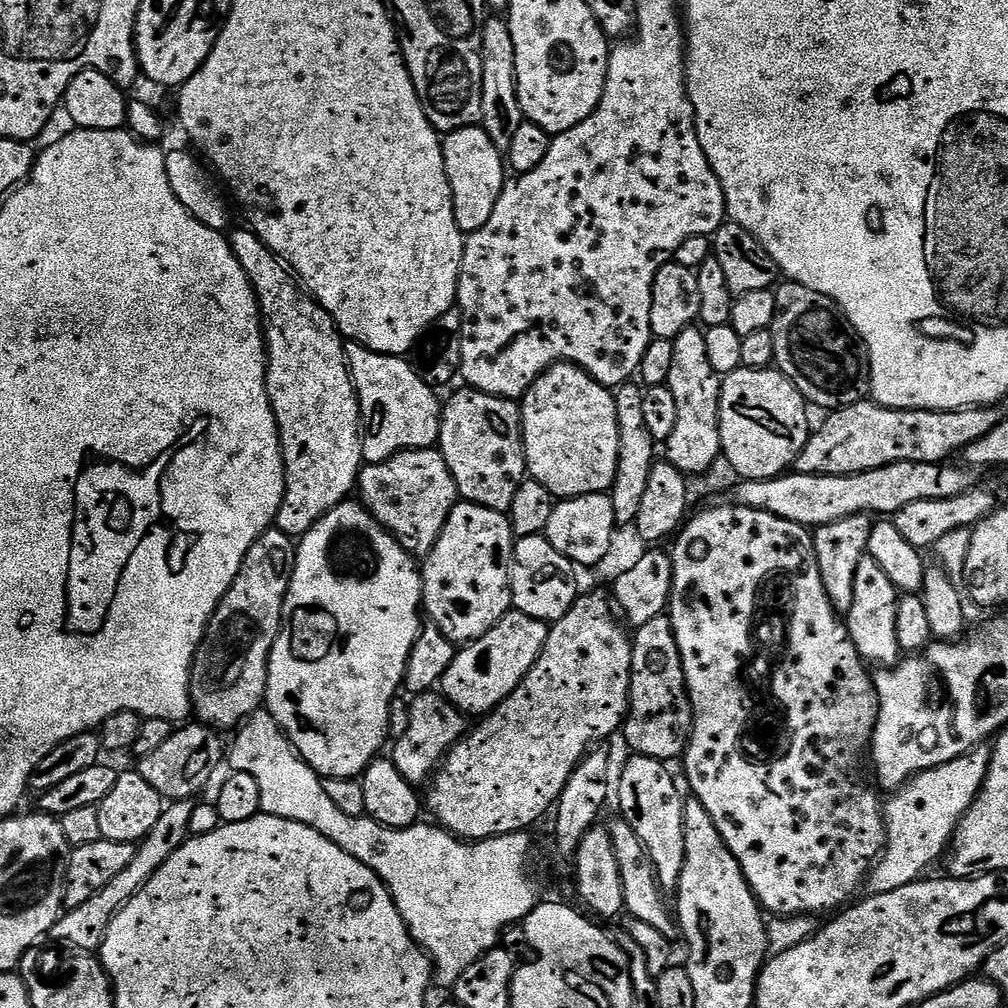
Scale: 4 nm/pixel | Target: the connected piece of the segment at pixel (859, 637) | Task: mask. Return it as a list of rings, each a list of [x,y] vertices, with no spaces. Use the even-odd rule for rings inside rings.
[[[866,555],[858,562],[858,574],[854,574],[854,606],[846,613],[846,636],[854,642],[858,654],[869,665],[892,666],[901,659],[896,633],[896,605],[898,590],[886,578],[886,570]]]

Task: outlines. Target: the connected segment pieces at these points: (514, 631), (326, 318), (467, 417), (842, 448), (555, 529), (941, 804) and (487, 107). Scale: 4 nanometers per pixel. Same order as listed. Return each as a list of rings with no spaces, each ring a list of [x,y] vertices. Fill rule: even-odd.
[[[509,610],[482,638],[463,645],[457,651],[454,662],[450,662],[450,670],[446,670],[439,682],[439,691],[469,717],[480,718],[493,712],[532,669],[544,649],[548,630],[549,625],[545,621]]]
[[[244,228],[231,233],[230,243],[234,258],[238,258],[242,270],[246,270],[260,304],[268,350],[268,400],[276,415],[280,449],[284,452],[284,501],[276,515],[275,527],[287,536],[299,538],[308,533],[331,508],[349,499],[357,487],[360,470],[365,463],[360,399],[356,397],[352,374],[348,371],[348,357],[344,355],[345,341],[330,313],[312,299],[284,261],[274,255],[256,237],[255,232]]]
[[[467,386],[461,389],[443,401],[438,451],[444,456],[461,501],[507,513],[518,486],[526,479],[519,403]]]
[[[865,398],[845,408],[827,413],[824,425],[809,435],[798,454],[795,471],[811,476],[849,476],[862,474],[887,464],[918,462],[943,464],[952,455],[963,453],[980,438],[986,438],[994,426],[1006,419],[1000,406],[959,408],[953,412],[938,410],[902,410],[887,408]]]
[[[595,492],[585,496],[569,496],[557,502],[550,514],[550,522],[546,522],[543,535],[547,536],[550,546],[554,546],[558,554],[584,569],[592,568],[607,558],[616,531],[618,525],[614,518],[611,495]]]
[[[977,746],[965,756],[955,756],[937,768],[931,768],[913,776],[910,783],[887,797],[883,805],[884,826],[886,829],[886,847],[879,860],[876,861],[866,880],[869,893],[893,892],[907,884],[914,884],[925,875],[928,864],[932,864],[940,855],[945,855],[950,841],[959,825],[960,819],[968,813],[968,807],[976,801],[980,788],[988,778],[988,763],[992,760],[991,751],[987,747]]]
[[[492,14],[485,19],[482,30],[482,126],[486,134],[501,148],[507,150],[514,142],[518,126],[526,123],[524,111],[518,102],[516,81],[516,51],[507,19]]]

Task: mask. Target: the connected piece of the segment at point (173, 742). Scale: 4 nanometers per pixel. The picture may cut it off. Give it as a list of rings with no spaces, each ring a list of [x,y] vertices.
[[[199,722],[189,723],[181,730],[173,731],[172,737],[154,754],[139,757],[138,771],[165,801],[192,800],[212,780],[220,759],[224,756],[224,744],[217,729]]]

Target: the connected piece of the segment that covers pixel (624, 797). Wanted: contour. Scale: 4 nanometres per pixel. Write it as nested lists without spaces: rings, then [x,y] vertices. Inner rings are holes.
[[[633,755],[631,759],[632,761],[620,772],[619,815],[647,846],[661,889],[665,893],[672,894],[680,885],[680,875],[686,858],[684,837],[686,800],[685,797],[680,797],[680,788],[676,785],[675,778],[668,773],[669,765],[665,761],[638,755]]]

